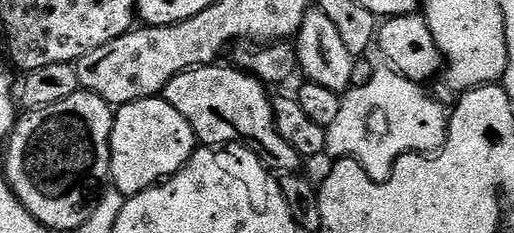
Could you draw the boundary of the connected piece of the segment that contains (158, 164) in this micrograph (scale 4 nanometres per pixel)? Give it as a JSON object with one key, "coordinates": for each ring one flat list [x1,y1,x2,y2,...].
{"coordinates":[[161,97,127,103,115,111,111,134,111,178,113,187,126,197,139,195,177,174,194,153,197,140,189,121]]}

